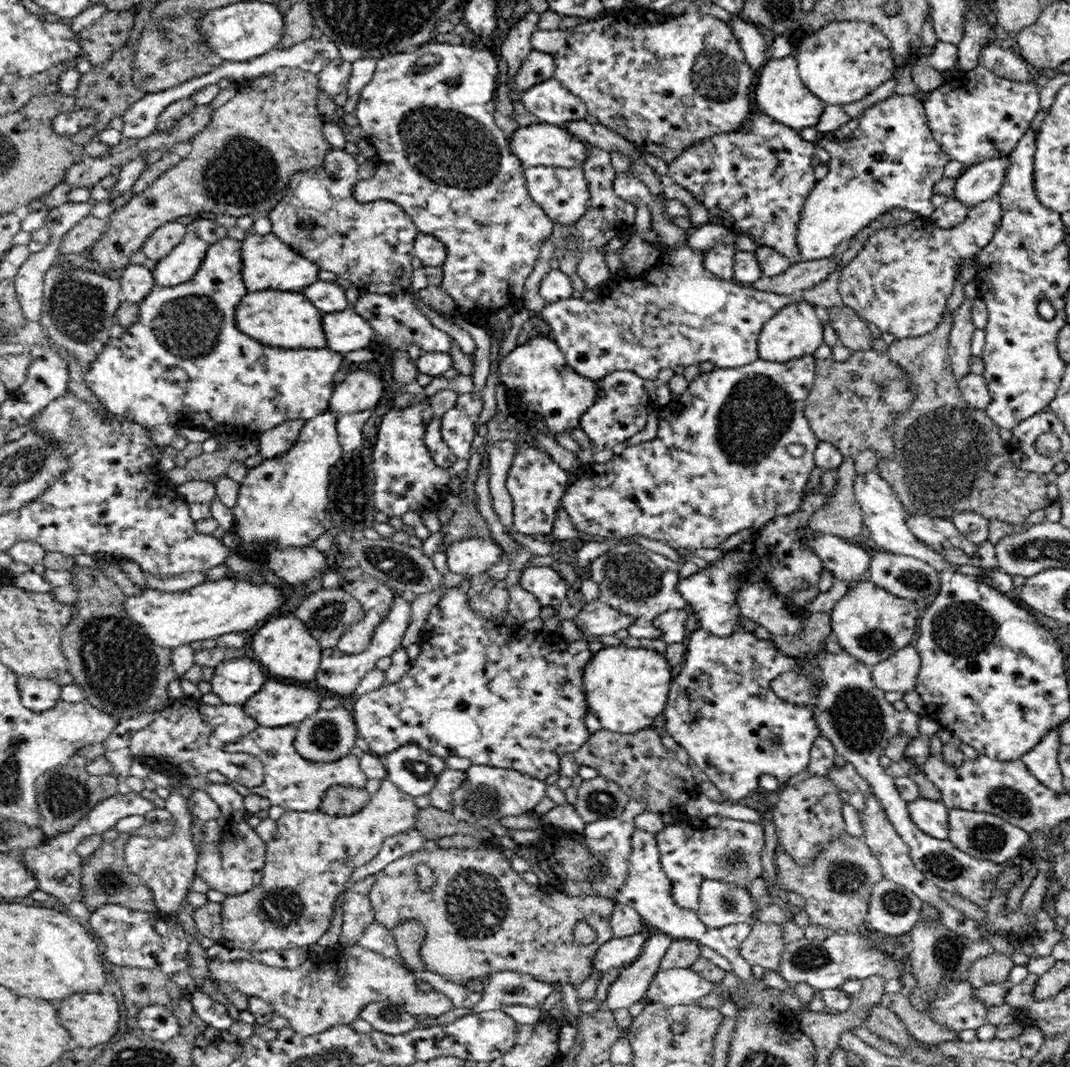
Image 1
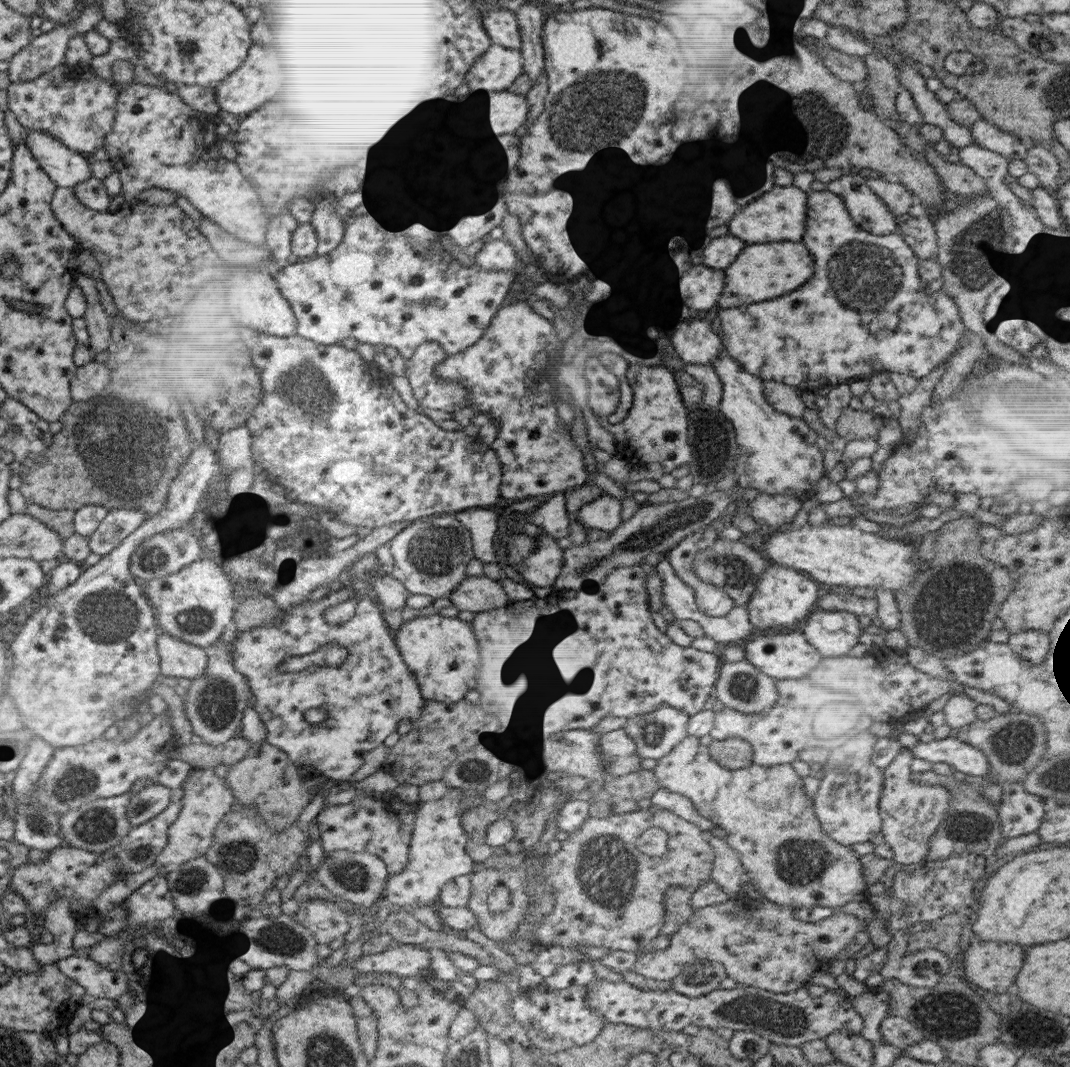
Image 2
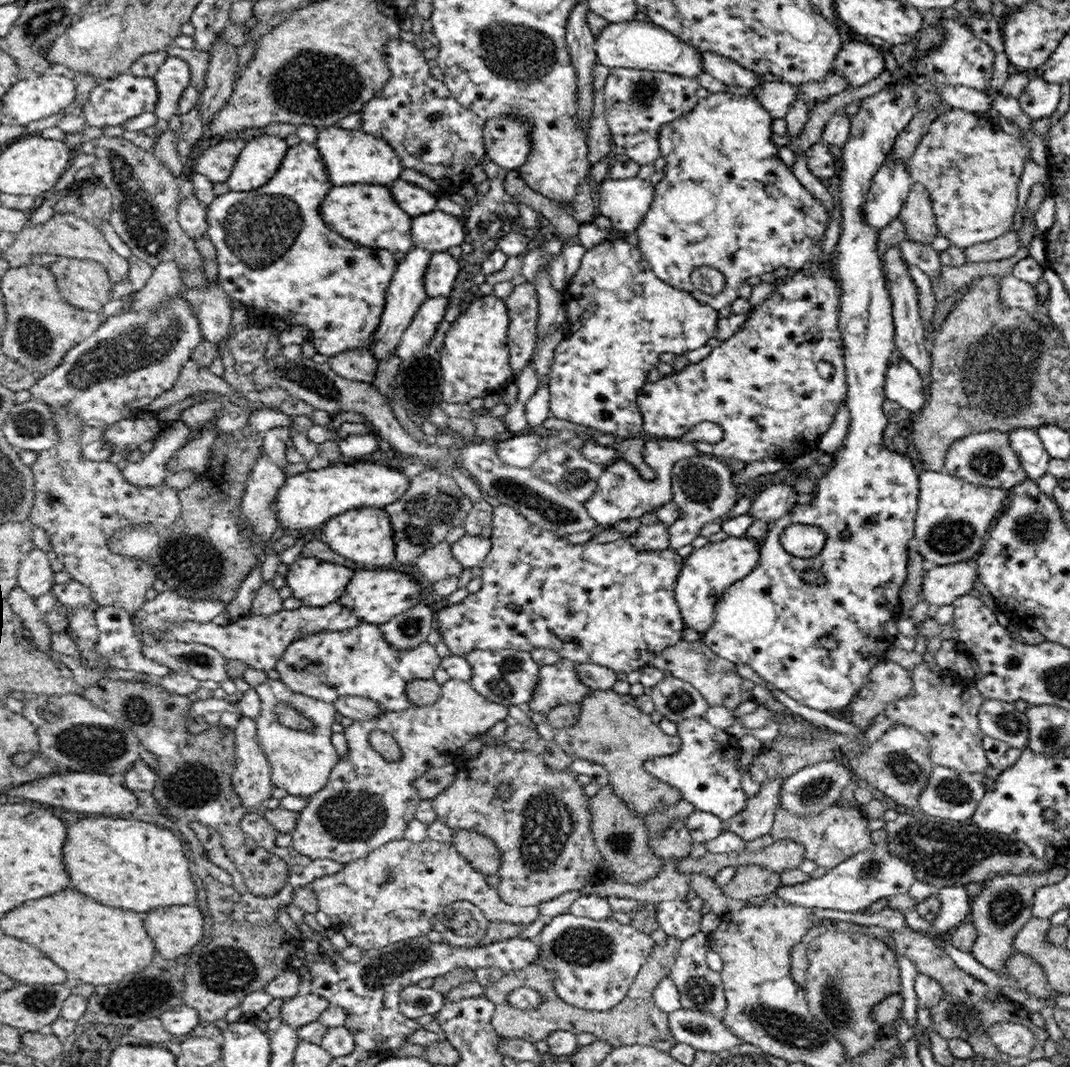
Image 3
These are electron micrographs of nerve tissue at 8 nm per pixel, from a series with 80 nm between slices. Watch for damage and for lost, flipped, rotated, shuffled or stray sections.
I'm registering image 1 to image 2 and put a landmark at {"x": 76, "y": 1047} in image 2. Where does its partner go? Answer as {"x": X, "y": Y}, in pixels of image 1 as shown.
{"x": 1014, "y": 1058}

